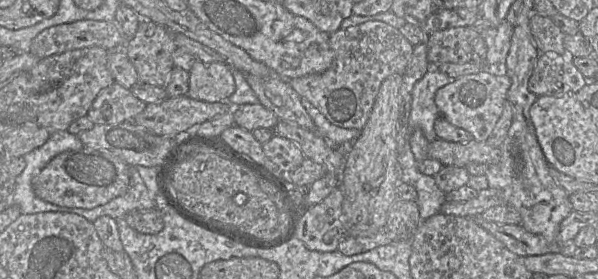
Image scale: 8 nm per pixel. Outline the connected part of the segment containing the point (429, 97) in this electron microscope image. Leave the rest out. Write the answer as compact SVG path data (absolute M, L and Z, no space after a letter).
M430 67L423 78L414 85L408 120L410 133L414 129L420 129L429 142L438 138L434 124L441 114L435 104L435 94L440 88L453 80L435 67Z

